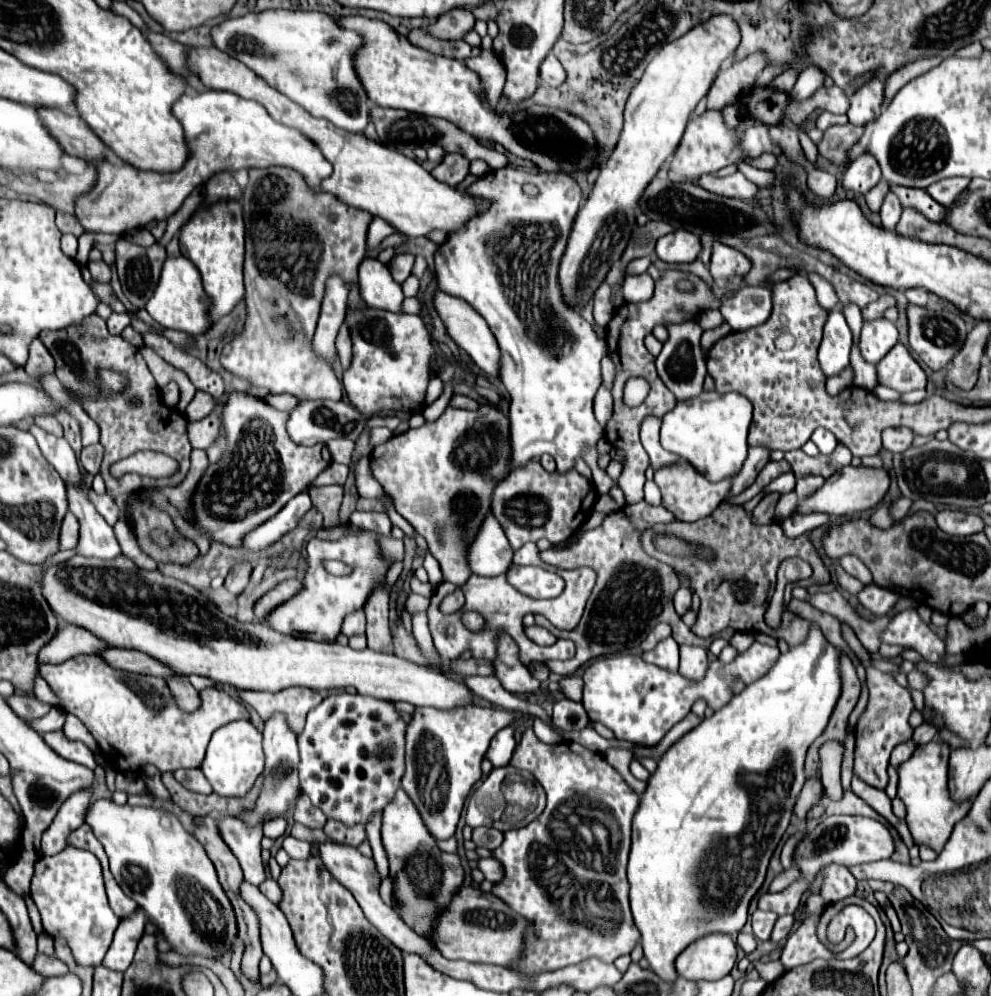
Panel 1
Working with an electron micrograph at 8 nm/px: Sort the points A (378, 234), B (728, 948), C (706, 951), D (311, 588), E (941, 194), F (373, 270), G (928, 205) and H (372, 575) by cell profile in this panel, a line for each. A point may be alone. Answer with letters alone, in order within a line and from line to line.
A
B C
D H
E
F
G

